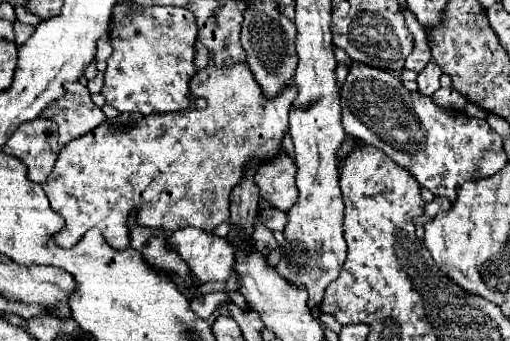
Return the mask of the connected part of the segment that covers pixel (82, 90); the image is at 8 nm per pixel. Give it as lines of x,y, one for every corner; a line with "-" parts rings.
65,85
65,95
53,105
43,109
41,117
55,119
59,127
59,145
63,147
75,137
81,137
105,121
105,113
91,101
91,93
85,85

